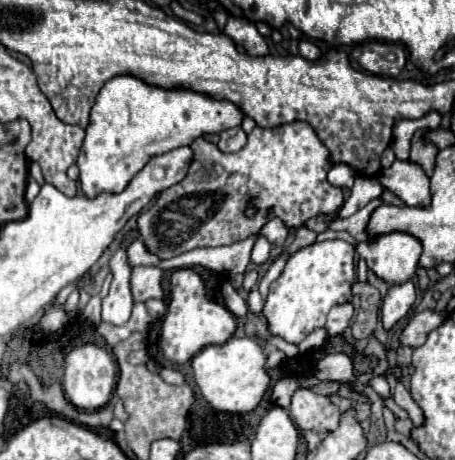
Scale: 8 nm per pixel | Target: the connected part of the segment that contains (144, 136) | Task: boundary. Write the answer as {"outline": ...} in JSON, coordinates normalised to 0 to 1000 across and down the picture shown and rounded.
{"outline":[[[264,161],[255,170],[242,170],[224,187],[198,239],[189,300],[167,348],[176,365],[176,409],[193,430],[215,426],[220,417],[268,417],[281,404],[281,396],[299,383],[299,374],[334,339],[360,335],[391,317],[413,317],[440,296],[475,291],[497,278],[519,278],[532,270],[532,261],[536,261],[536,243],[501,217],[475,217],[431,196],[404,196],[400,187],[396,196],[352,196],[352,187],[325,187],[325,178],[308,178],[308,170],[290,170],[290,161]]]}

